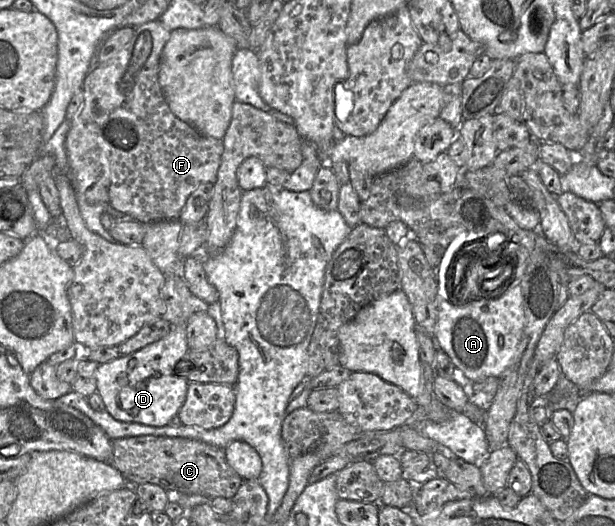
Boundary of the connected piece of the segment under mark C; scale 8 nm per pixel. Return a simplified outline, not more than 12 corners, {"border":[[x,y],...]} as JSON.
{"border":[[183,437],[112,440],[109,463],[169,494],[231,499],[225,449]]}

